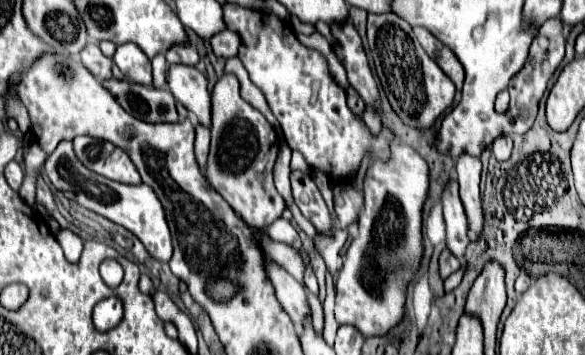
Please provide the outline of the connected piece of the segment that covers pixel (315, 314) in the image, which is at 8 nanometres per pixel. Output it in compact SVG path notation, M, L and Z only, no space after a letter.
M309 295L307 301L311 309L312 325L314 327L314 330L318 334L322 335L324 328L324 312L322 304L318 299L318 296L314 295Z

